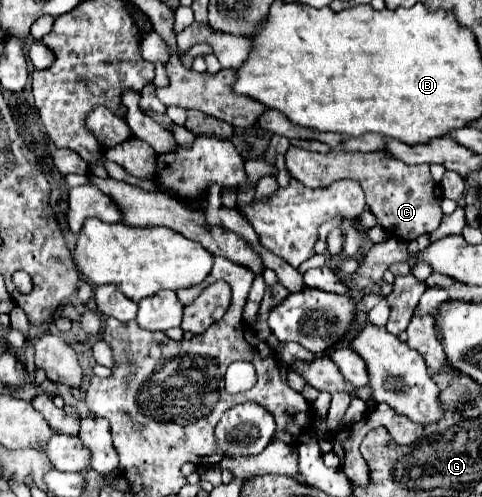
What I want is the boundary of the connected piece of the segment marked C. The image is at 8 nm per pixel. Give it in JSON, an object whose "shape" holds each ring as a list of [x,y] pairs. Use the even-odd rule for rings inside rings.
{"shape":[[[290,147],[286,153],[286,169],[294,179],[298,179],[310,189],[324,189],[340,179],[358,181],[366,195],[370,211],[376,215],[376,223],[400,241],[412,241],[424,233],[430,235],[440,225],[442,189],[432,179],[428,165],[410,167],[394,159],[390,153],[382,151],[350,153],[342,149],[332,149],[328,153],[312,153],[298,147]]]}

